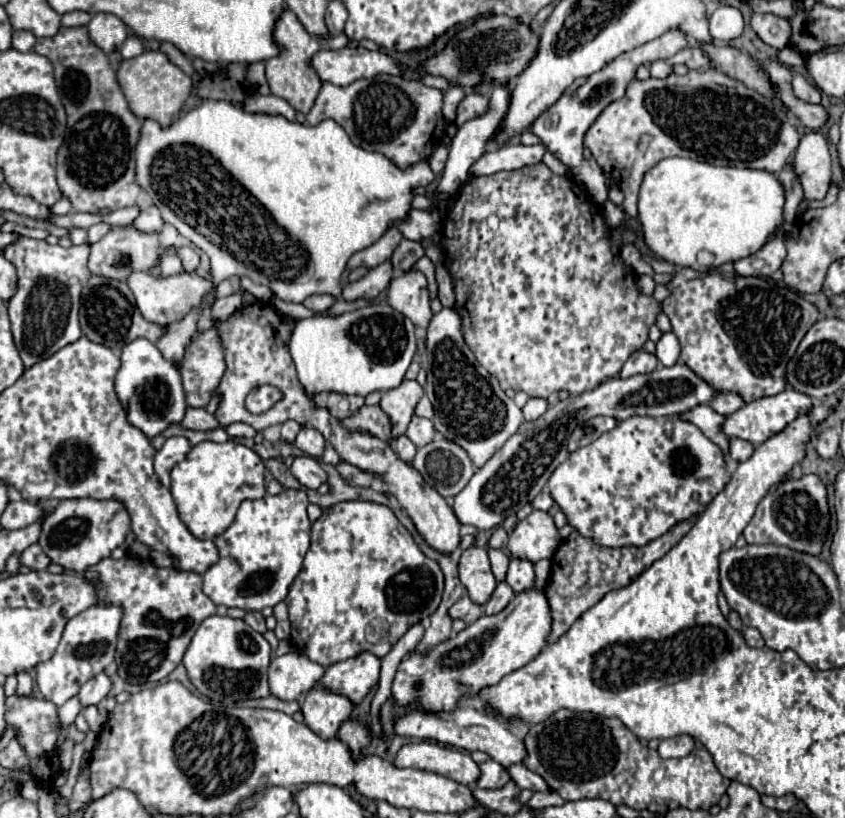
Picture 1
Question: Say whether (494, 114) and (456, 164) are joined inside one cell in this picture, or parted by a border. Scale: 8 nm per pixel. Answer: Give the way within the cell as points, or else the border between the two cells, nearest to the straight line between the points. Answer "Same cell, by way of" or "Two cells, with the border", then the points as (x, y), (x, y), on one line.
Same cell, by way of (471, 134)

